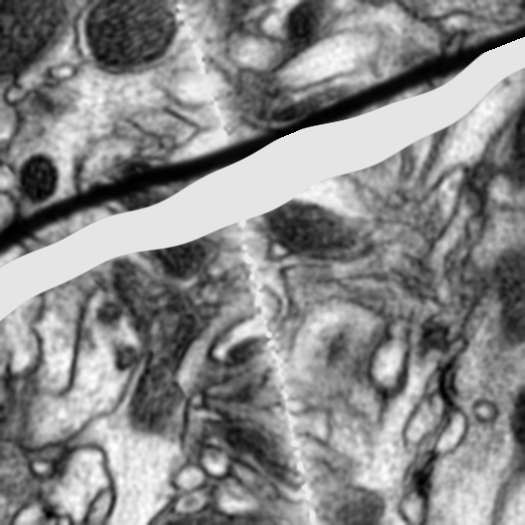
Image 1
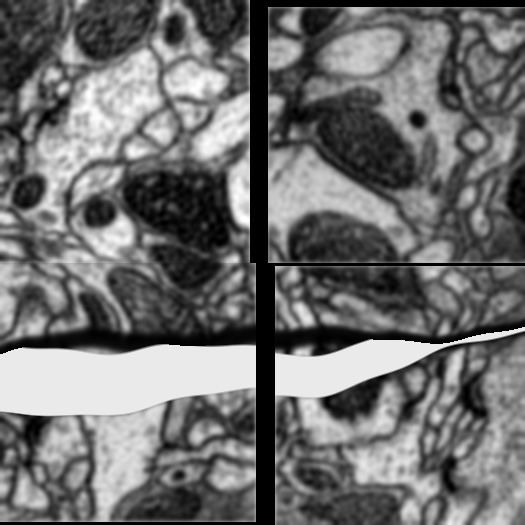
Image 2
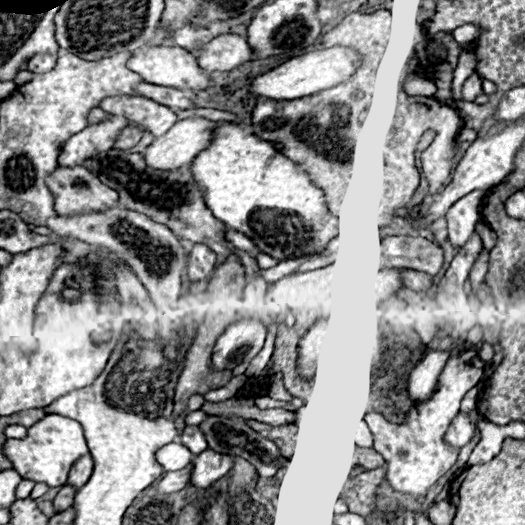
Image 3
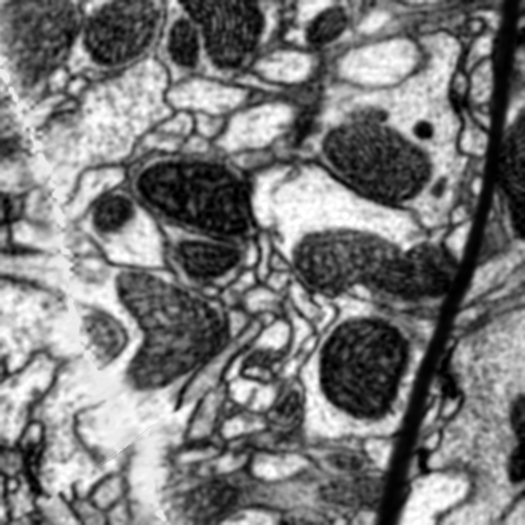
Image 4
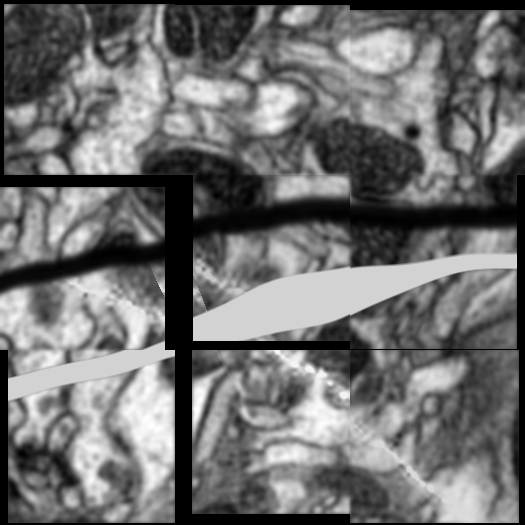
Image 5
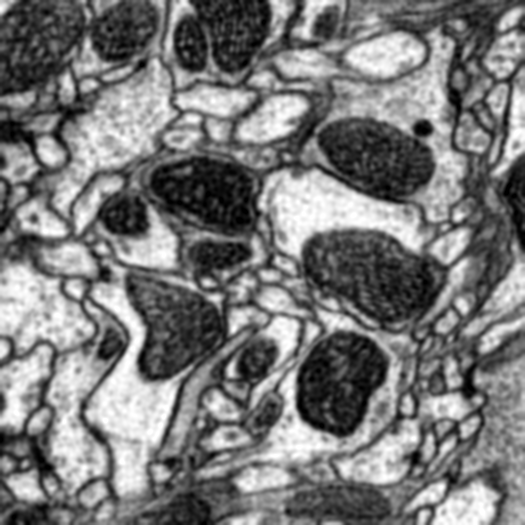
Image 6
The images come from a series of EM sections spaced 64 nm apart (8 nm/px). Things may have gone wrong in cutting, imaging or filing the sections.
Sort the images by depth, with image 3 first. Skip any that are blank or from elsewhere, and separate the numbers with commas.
3, 1, 2, 4, 6, 5

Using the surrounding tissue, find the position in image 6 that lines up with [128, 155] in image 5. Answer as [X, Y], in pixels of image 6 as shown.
[128, 142]

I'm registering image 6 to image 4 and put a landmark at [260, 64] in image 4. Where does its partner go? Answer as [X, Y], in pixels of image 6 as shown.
[263, 61]

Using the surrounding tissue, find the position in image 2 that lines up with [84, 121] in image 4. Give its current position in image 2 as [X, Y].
[77, 126]

